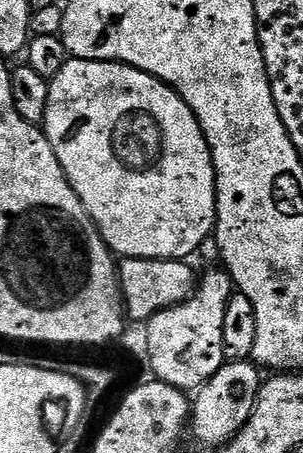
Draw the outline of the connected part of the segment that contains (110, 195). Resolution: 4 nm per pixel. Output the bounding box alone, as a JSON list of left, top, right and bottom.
[44,57,218,261]

